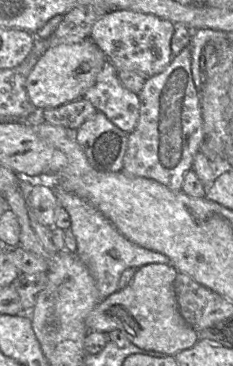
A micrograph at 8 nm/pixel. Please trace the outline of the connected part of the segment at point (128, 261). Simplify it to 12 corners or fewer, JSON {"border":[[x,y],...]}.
{"border":[[56,185],[71,218],[76,254],[100,301],[118,291],[123,271],[164,254],[123,236],[91,203]]}

